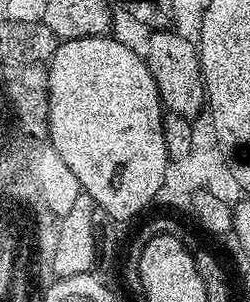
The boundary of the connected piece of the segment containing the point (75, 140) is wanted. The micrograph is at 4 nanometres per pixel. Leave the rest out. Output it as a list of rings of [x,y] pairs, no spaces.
[[[113,36],[85,37],[84,39],[72,39],[59,44],[58,49],[52,55],[49,66],[52,68],[52,106],[49,106],[46,124],[48,126],[48,140],[50,139],[53,152],[58,153],[64,163],[72,170],[72,175],[80,183],[83,194],[93,199],[95,206],[103,208],[111,216],[115,223],[122,223],[129,217],[134,217],[138,212],[147,210],[146,201],[151,193],[158,187],[158,182],[165,177],[162,171],[165,160],[165,150],[162,146],[162,123],[164,120],[164,106],[162,96],[156,87],[156,79],[152,79],[152,71],[146,66],[143,54],[129,49],[124,43],[120,43]]]

